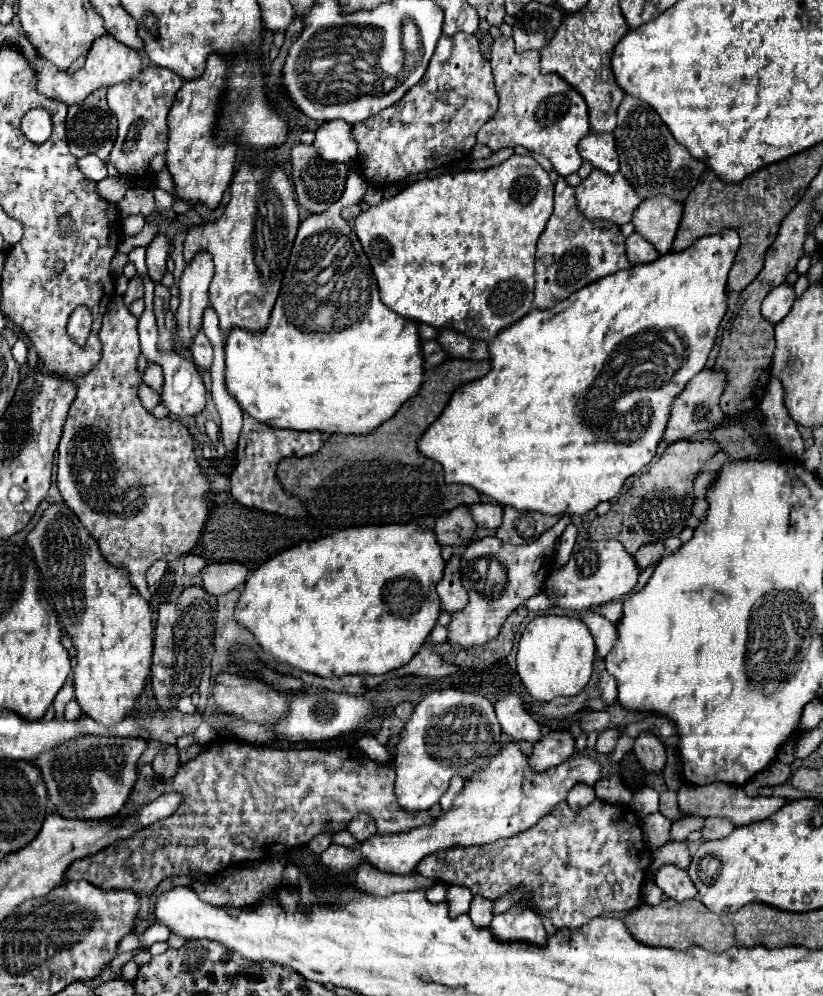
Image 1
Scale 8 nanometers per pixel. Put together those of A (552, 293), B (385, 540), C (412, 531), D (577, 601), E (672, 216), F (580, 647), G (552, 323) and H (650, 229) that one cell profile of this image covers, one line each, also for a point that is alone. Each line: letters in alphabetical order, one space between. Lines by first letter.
A
B C
D
E H
F
G

